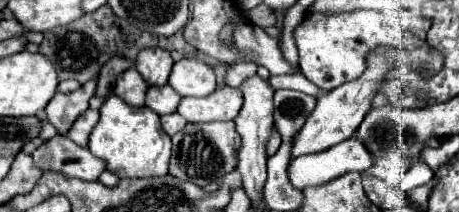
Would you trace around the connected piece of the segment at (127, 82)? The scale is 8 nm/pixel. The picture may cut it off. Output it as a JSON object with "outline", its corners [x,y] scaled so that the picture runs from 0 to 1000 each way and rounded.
{"outline":[[[294,316],[268,335],[255,363],[255,392],[246,410],[246,439],[255,458],[264,458],[272,486],[290,495],[290,505],[312,505],[316,495],[316,439],[320,439],[320,401],[307,373],[307,354],[298,344]]]}

